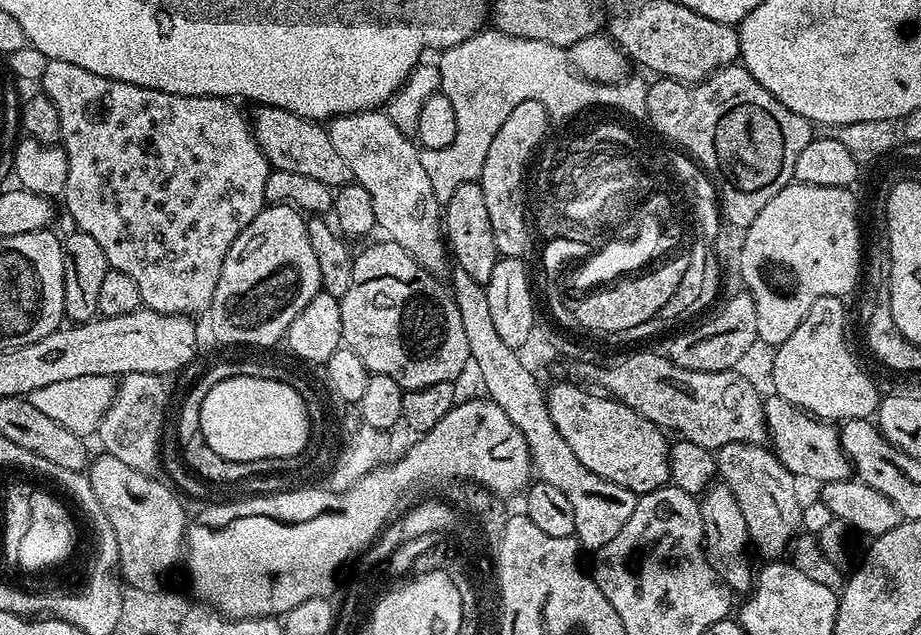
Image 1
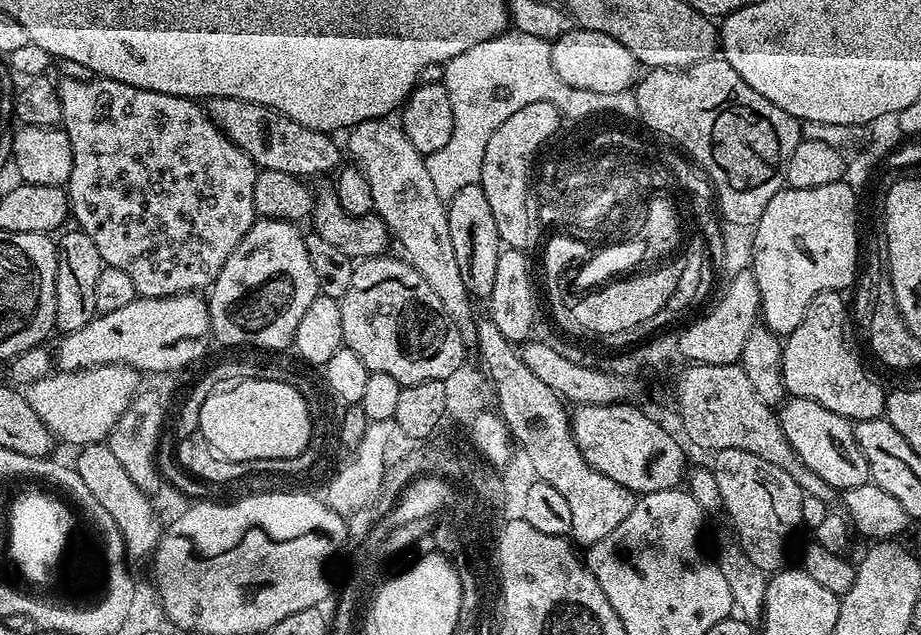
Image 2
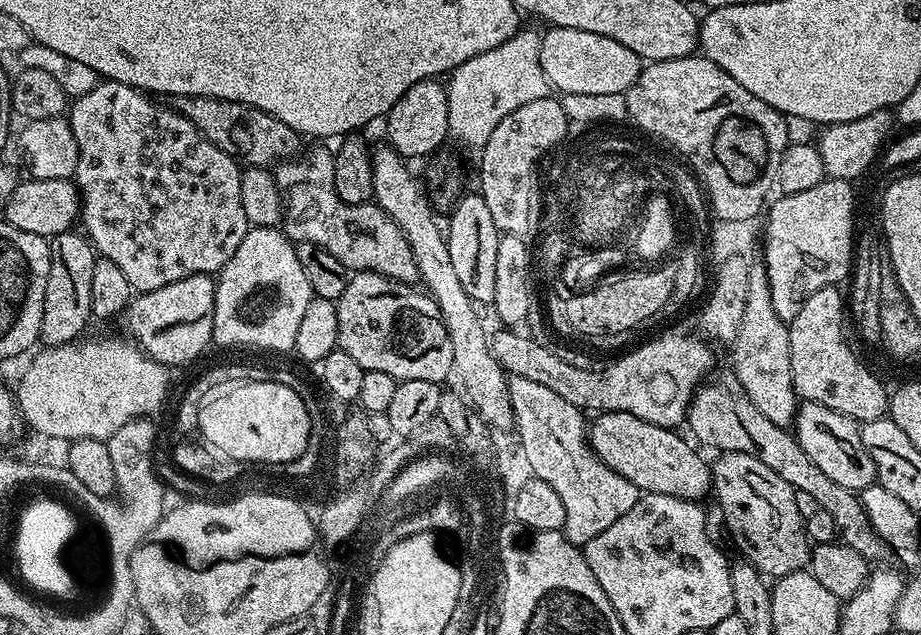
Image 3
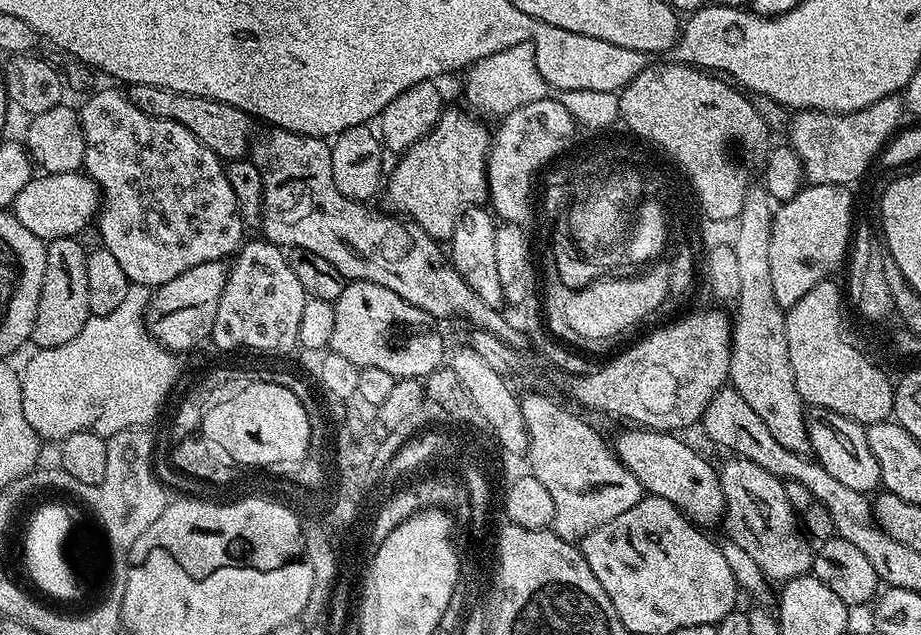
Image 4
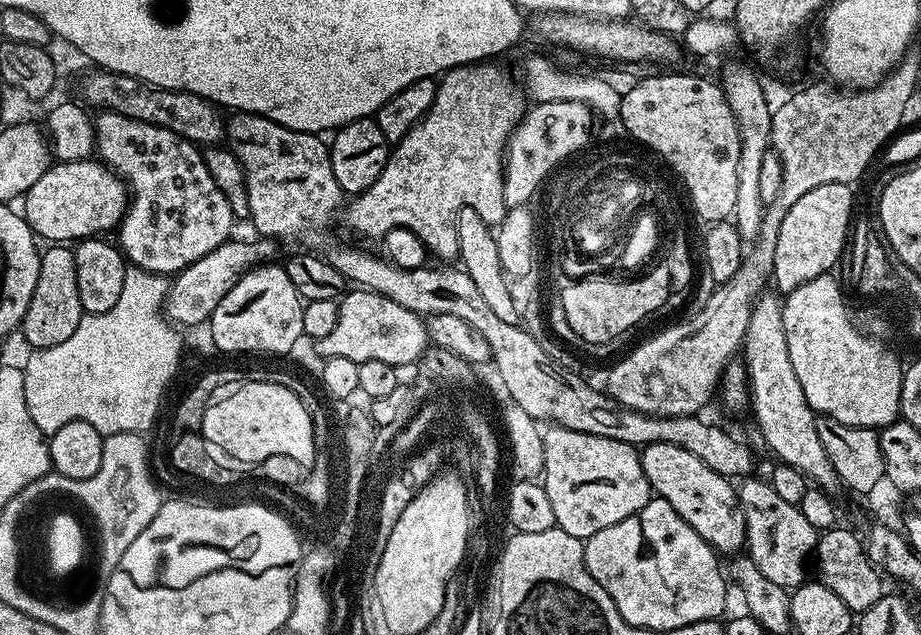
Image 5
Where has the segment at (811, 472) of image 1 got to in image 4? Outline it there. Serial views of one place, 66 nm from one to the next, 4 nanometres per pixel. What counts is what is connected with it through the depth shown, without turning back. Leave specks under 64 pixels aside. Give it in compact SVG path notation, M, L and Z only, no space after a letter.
M809 407L806 415L808 418L808 443L814 459L831 476L838 478L838 482L865 494L875 493L881 487L880 471L878 470L878 458L874 458L874 453L870 451L865 425L858 423L857 420L846 418L829 408Z

